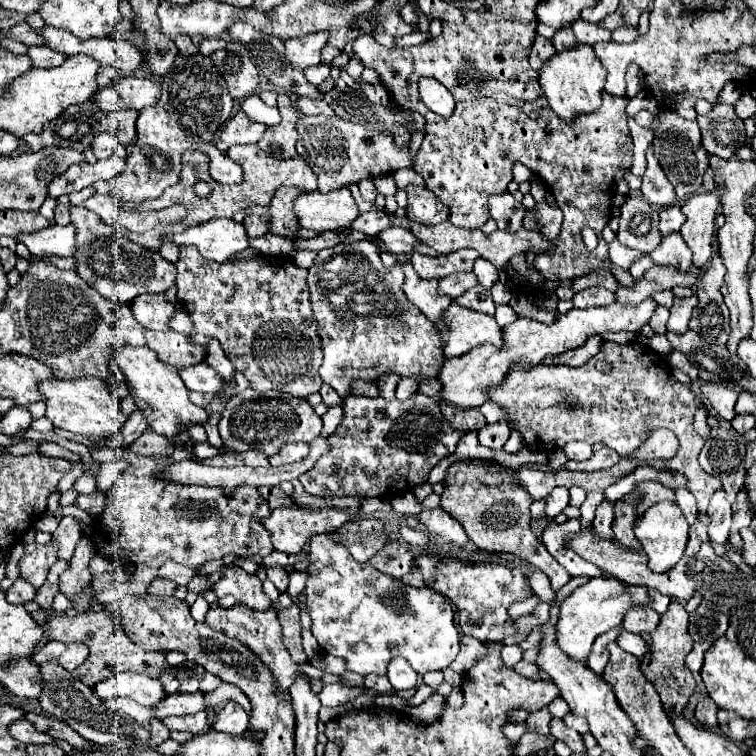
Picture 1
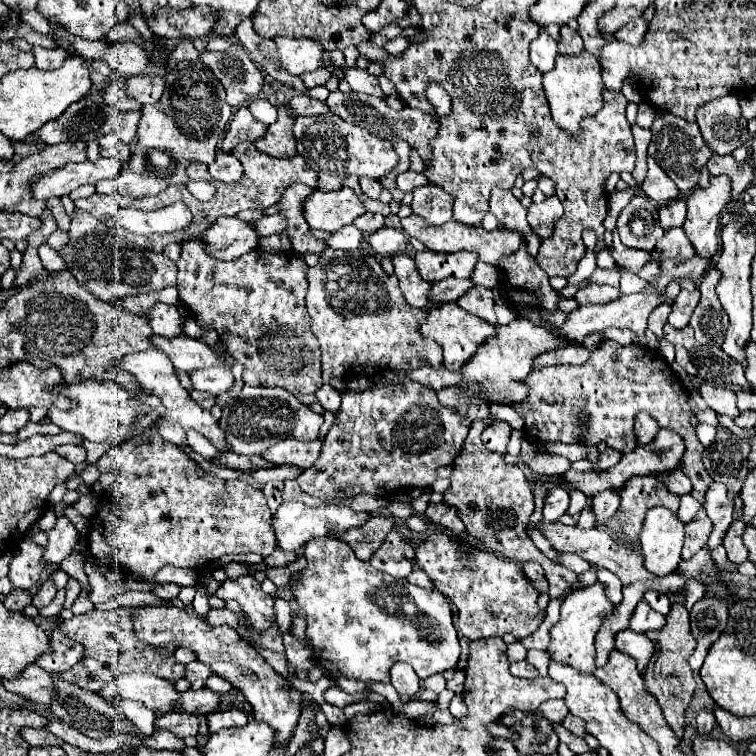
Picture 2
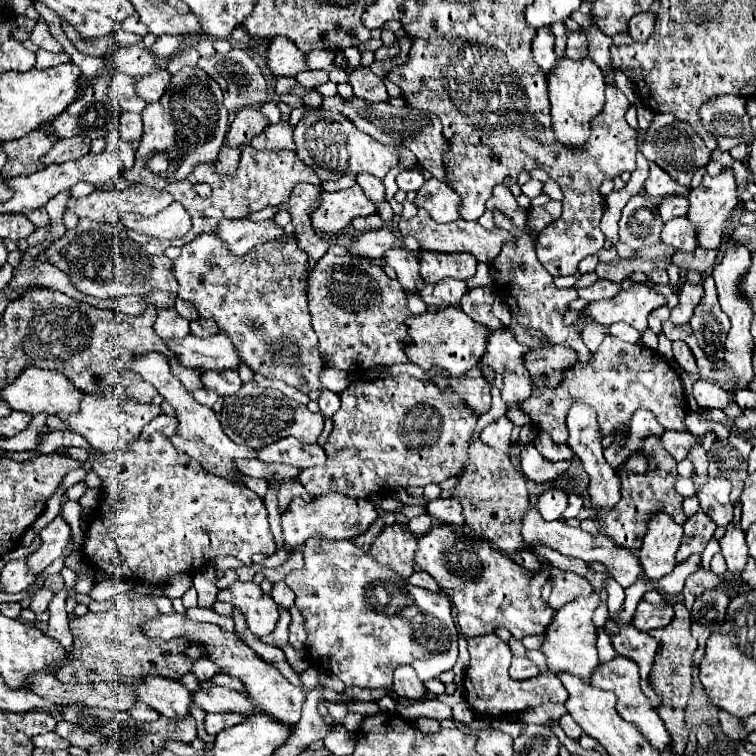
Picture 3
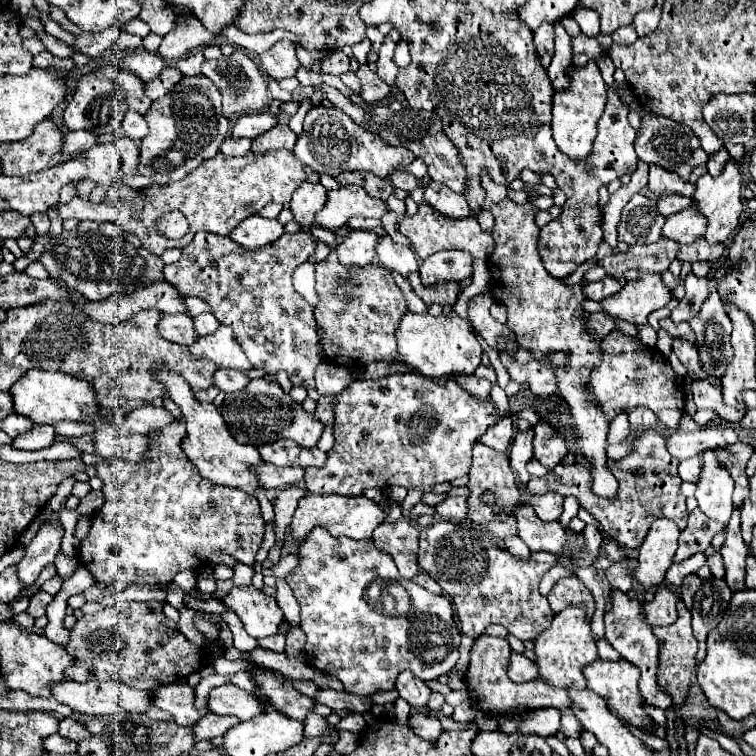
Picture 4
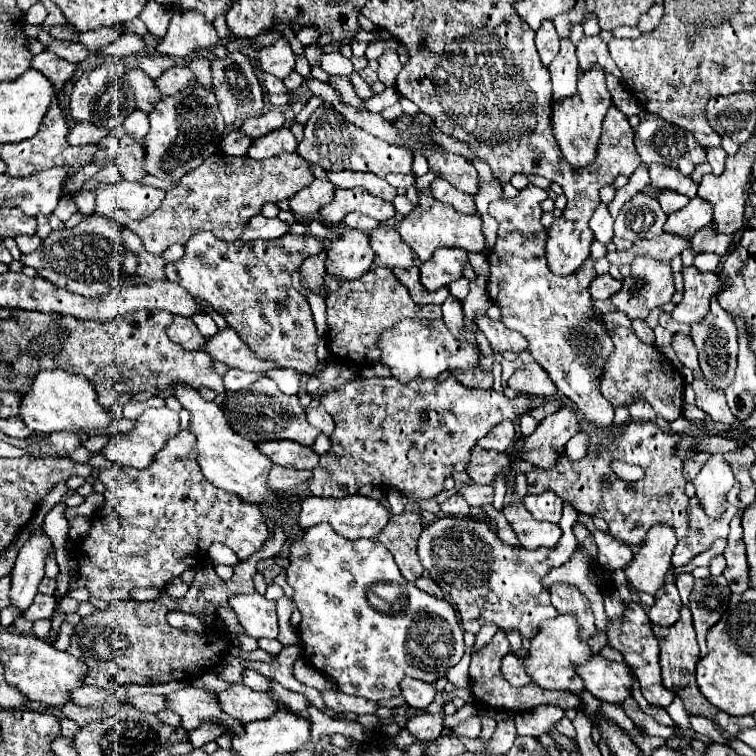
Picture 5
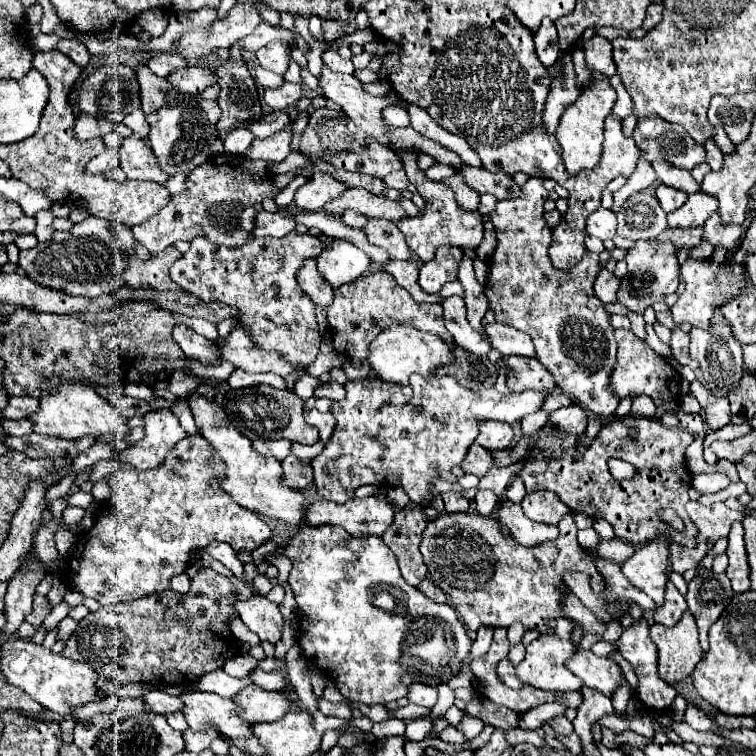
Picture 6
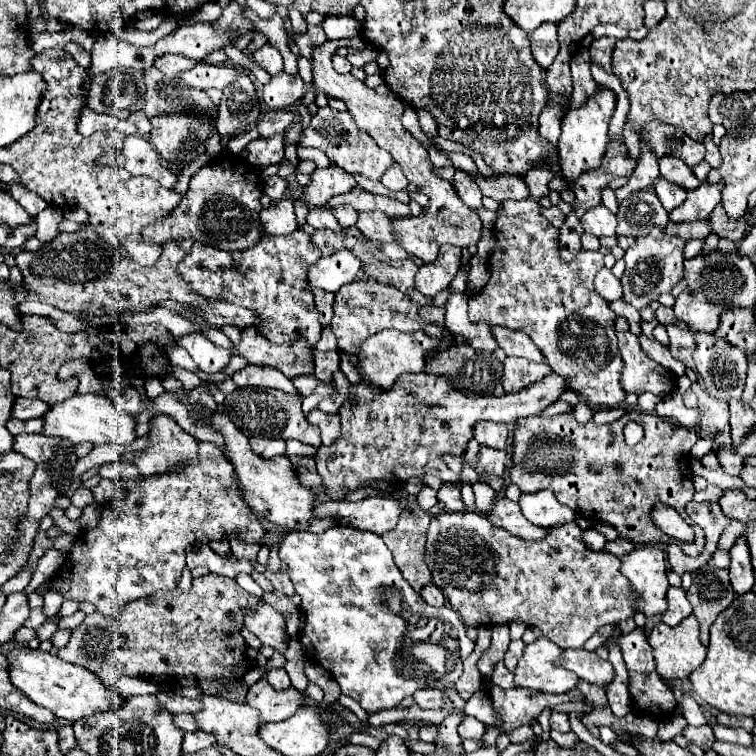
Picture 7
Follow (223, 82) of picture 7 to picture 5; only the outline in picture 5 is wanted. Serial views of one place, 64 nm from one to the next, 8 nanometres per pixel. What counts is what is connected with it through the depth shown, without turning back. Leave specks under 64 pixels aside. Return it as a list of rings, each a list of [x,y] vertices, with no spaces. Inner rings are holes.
[[[176,66],[176,68],[170,68],[168,72],[164,72],[164,76],[160,76],[156,80],[156,88],[160,88],[162,96],[170,96],[174,92],[180,92],[180,90],[186,90],[190,86],[190,82],[194,80],[192,72],[186,68],[186,66]]]

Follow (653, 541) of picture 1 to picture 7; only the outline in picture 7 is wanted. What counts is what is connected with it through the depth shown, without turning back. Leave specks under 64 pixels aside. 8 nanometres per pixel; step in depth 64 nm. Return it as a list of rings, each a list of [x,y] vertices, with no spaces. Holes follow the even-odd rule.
[[[648,544],[644,550],[632,550],[622,558],[622,574],[630,580],[636,594],[642,598],[638,610],[648,618],[662,614],[666,604],[666,554],[656,544]]]

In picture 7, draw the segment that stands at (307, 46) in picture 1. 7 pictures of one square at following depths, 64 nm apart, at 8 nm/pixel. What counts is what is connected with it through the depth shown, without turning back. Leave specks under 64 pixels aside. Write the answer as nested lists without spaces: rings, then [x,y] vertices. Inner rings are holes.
[[[266,44],[260,50],[254,52],[254,60],[258,62],[258,66],[262,66],[268,74],[276,74],[284,70],[284,62],[282,62],[282,54],[276,46]]]

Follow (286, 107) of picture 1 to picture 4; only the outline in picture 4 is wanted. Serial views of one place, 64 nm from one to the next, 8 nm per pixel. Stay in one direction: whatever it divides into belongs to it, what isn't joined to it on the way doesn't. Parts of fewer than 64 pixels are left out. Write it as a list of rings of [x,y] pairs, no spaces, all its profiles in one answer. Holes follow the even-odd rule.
[[[276,124],[276,128],[270,128],[268,132],[264,132],[264,136],[252,140],[252,152],[260,154],[276,148],[294,150],[294,144],[296,144],[296,134],[286,124]]]

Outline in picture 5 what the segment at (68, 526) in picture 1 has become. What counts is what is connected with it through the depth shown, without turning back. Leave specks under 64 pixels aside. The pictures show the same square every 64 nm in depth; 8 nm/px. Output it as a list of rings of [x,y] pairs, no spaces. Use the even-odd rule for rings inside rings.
[[[32,534],[28,544],[24,544],[18,552],[14,570],[12,570],[12,590],[10,590],[10,604],[18,606],[22,612],[32,604],[38,584],[44,578],[44,562],[52,552],[52,538],[42,534]]]

